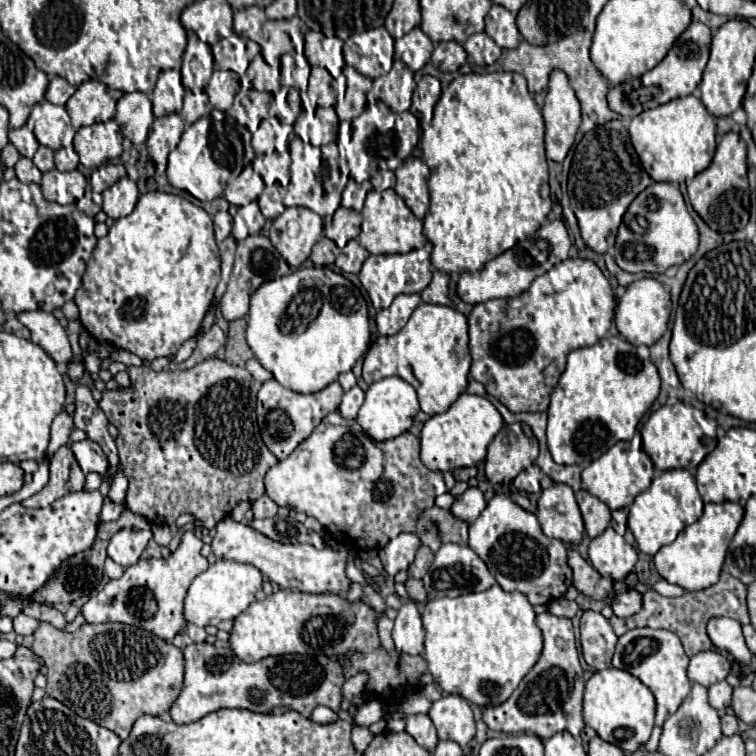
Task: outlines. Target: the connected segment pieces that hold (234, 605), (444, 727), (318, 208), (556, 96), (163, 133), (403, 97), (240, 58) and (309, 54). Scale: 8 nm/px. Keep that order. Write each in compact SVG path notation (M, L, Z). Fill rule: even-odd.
M216 560L206 572L196 576L194 582L190 584L190 590L184 600L184 618L186 622L196 624L200 628L208 626L210 622L236 618L254 602L254 594L260 588L262 588L262 574L252 564L236 560Z
M446 694L432 702L428 712L438 730L440 740L454 740L460 746L468 746L476 734L476 722L468 700L456 694Z
M306 146L302 152L294 152L292 164L290 164L290 188L284 196L284 206L304 206L320 214L322 218L332 216L336 208L341 205L342 192L350 178L349 172L329 172L330 168L324 166L320 148Z
M556 70L550 76L546 102L542 108L546 122L546 158L562 162L574 144L580 126L580 102L568 84L564 72Z
M178 114L162 116L162 118L154 120L154 124L148 132L146 148L160 172L166 170L166 158L168 158L170 150L176 148L182 132L184 132L184 120Z
M400 60L394 62L388 74L372 80L372 88L368 91L367 105L382 102L396 114L410 111L413 92L416 88L414 72Z
M236 33L212 46L214 68L232 70L240 76L246 73L249 63L259 53L260 46L256 42L244 42Z
M309 30L304 39L304 54L310 65L326 68L333 78L342 76L345 61L344 42L340 38L324 37L322 32Z

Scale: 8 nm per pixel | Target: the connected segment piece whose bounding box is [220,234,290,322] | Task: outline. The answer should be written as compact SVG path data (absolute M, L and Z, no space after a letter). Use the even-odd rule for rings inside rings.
M254 234L254 236L248 236L246 240L238 242L238 248L236 248L236 260L234 260L234 268L232 268L232 274L230 274L230 282L228 282L228 288L226 288L226 294L222 296L220 300L220 312L222 316L232 322L232 320L238 320L238 318L244 318L248 314L248 300L250 300L250 294L264 282L268 280L274 280L274 278L282 278L290 274L290 266L286 264L286 260L276 252L276 248L270 244L270 240L264 236L264 234Z

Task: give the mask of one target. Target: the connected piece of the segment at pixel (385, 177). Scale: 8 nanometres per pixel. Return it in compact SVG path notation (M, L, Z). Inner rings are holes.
M384 170L384 172L378 172L376 176L370 178L374 190L388 190L388 188L394 188L396 184L396 178L394 178L394 172L392 170Z

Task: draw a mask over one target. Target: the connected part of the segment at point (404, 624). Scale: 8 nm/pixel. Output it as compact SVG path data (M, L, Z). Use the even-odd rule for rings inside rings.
M414 600L402 604L402 608L398 610L392 638L394 638L396 650L400 652L406 652L412 656L424 652L424 630L422 630L420 612Z

